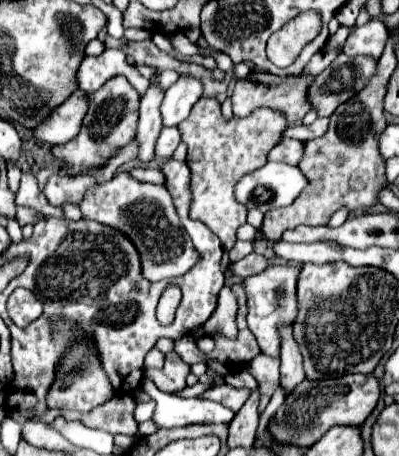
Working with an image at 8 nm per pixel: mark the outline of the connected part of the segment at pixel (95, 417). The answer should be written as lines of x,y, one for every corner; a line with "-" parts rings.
129,393
115,395
111,401
103,403
101,407
95,407
89,413
73,413
63,411
65,419
79,419
87,427
103,429
107,433
123,433
123,435
137,435
139,423
133,417
135,411
135,399

